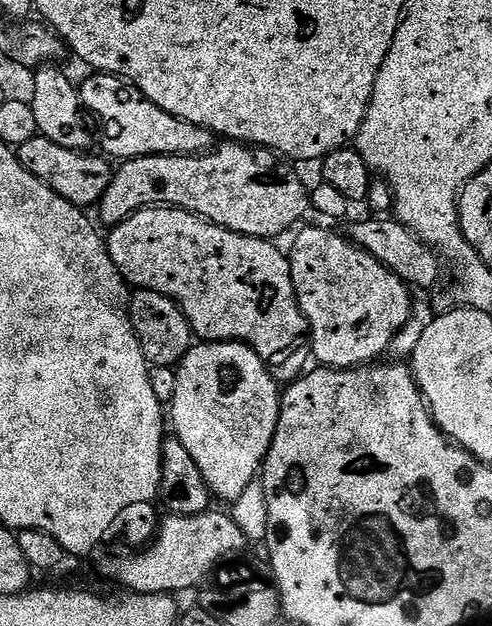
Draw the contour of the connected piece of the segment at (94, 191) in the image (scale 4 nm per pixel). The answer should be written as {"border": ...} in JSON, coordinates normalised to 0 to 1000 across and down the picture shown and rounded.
{"border":[[[83,216],[57,222],[57,228],[35,233],[37,257],[81,292],[106,299],[114,312],[138,318],[138,324],[161,331],[175,327],[197,329],[205,323],[211,305],[220,305],[228,281],[228,264],[213,249],[189,251],[189,243],[161,241],[122,235],[122,228],[106,228],[98,220]]]}

